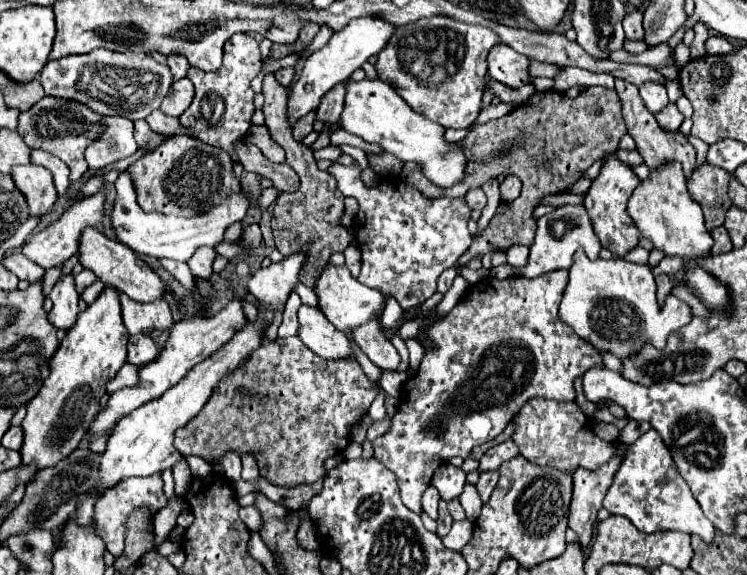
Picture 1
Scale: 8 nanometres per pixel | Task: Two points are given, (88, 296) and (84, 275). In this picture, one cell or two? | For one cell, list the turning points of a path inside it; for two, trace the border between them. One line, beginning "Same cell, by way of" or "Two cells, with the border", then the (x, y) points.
Two cells, with the border (80, 297), (81, 294), (89, 286), (91, 286), (91, 284), (93, 284), (95, 280), (98, 279)

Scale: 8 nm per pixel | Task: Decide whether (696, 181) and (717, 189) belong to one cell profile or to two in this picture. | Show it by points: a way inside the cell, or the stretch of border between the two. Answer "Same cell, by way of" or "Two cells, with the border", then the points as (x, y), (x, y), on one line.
Same cell, by way of (707, 182)

